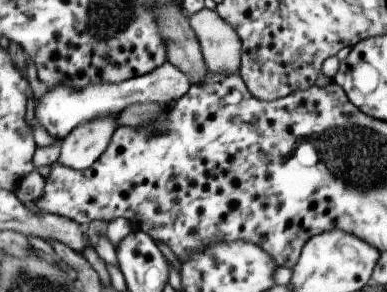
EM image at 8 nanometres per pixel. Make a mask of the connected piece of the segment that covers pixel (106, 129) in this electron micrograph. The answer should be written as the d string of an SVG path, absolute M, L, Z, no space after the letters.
M116 117L95 119L76 126L59 142L57 164L82 171L88 169L105 150L114 133Z

